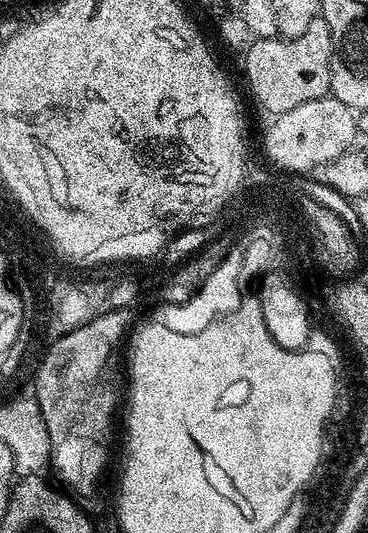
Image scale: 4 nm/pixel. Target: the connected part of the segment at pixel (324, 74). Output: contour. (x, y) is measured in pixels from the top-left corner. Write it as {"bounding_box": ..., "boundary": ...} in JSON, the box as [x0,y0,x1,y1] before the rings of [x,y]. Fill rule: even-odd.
{"bounding_box":[244,18,332,117],"boundary":[[[321,18],[313,20],[300,38],[283,40],[255,39],[244,53],[246,59],[246,80],[254,100],[270,112],[271,117],[293,110],[304,102],[310,102],[330,92],[330,71],[332,70],[332,30]]]}

